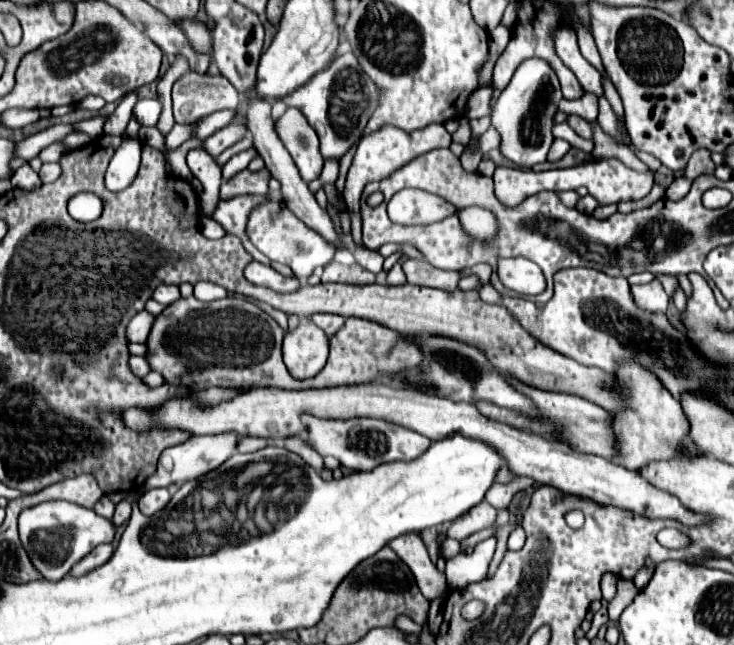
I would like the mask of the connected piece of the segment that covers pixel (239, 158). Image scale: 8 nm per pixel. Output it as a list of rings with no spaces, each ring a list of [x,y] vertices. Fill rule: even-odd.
[[[248,149],[248,151],[242,151],[242,153],[234,155],[234,157],[222,167],[222,177],[224,177],[224,179],[230,179],[238,169],[246,169],[248,163],[250,163],[250,159],[254,159],[254,155],[256,155],[254,149]]]

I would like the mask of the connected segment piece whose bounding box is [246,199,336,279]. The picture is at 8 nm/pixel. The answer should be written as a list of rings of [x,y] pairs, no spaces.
[[[268,199],[266,203],[258,205],[250,219],[248,219],[248,227],[246,233],[250,237],[250,241],[272,261],[284,263],[288,265],[294,275],[298,279],[308,279],[314,269],[324,267],[332,261],[336,247],[328,241],[324,241],[322,235],[318,235],[314,229],[310,229],[306,223],[302,223],[282,201],[278,199]]]

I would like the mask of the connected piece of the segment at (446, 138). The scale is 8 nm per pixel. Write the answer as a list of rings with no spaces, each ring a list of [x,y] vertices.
[[[382,125],[378,131],[366,135],[360,141],[354,161],[350,165],[348,177],[346,177],[346,185],[344,185],[344,201],[352,215],[352,237],[356,244],[363,245],[362,220],[358,215],[358,209],[360,209],[360,195],[362,195],[364,185],[370,181],[384,179],[386,175],[390,175],[392,171],[396,171],[398,167],[406,165],[408,161],[412,161],[414,157],[418,157],[422,153],[428,153],[428,151],[440,149],[440,147],[450,147],[450,143],[452,143],[452,135],[444,129],[444,125],[430,125],[430,127],[418,129],[418,131],[404,131],[404,129],[398,129],[392,125]]]

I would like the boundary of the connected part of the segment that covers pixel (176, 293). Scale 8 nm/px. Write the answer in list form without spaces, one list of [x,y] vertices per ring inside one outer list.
[[[162,285],[154,291],[152,299],[156,299],[158,303],[164,303],[164,305],[170,305],[180,299],[180,289],[178,289],[178,285]]]

